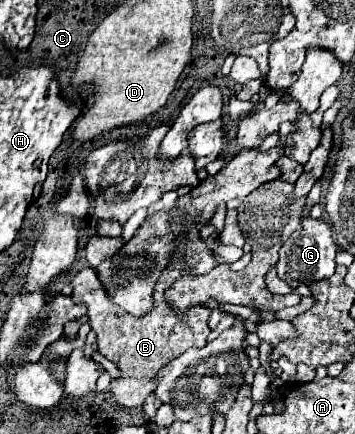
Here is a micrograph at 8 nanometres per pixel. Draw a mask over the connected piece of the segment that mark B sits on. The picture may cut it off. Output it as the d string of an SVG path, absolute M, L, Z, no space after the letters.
M183 224L185 232L181 236L179 242L179 248L169 256L169 264L167 268L161 272L157 284L155 284L155 290L153 290L153 300L155 300L155 306L151 312L143 314L143 316L131 316L127 314L125 310L117 308L117 304L113 304L113 298L109 296L109 292L105 292L103 288L103 282L97 274L95 268L83 268L73 280L73 300L79 304L79 302L85 302L87 304L87 316L91 320L91 328L97 332L97 346L99 346L99 352L105 356L105 358L111 358L115 360L117 368L121 370L123 376L119 378L113 378L115 384L111 388L115 401L121 406L132 409L141 406L146 398L153 393L153 376L157 374L157 370L177 358L181 352L197 346L205 346L207 344L207 336L211 332L211 328L207 326L207 320L211 316L211 308L207 306L195 306L189 310L189 316L187 316L187 322L181 324L173 312L169 312L169 304L165 304L165 284L169 284L169 280L173 280L173 276L179 276L179 266L177 262L181 258L189 258L189 268L191 272L199 272L199 274L207 274L211 272L213 268L219 266L215 254L207 248L207 244L201 240L199 236L199 228L197 224Z

